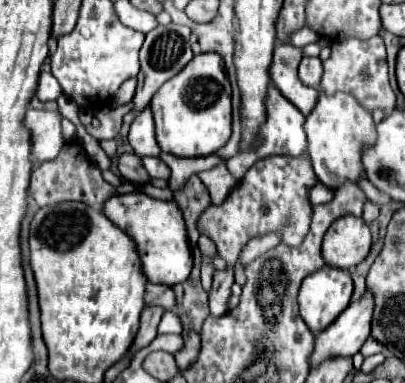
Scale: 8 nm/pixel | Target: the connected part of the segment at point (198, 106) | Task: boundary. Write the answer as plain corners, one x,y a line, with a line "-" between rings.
197,54
151,100
155,136
163,152
183,158
215,154
231,136
231,84
219,54

